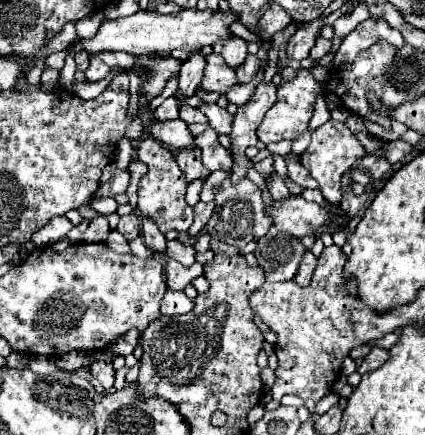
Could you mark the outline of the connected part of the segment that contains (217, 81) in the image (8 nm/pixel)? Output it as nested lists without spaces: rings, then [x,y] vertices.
[[[209,54],[201,88],[209,90],[209,92],[225,94],[235,84],[237,84],[235,70],[231,66],[227,66],[227,62],[223,62],[223,58],[219,58],[219,54]]]

